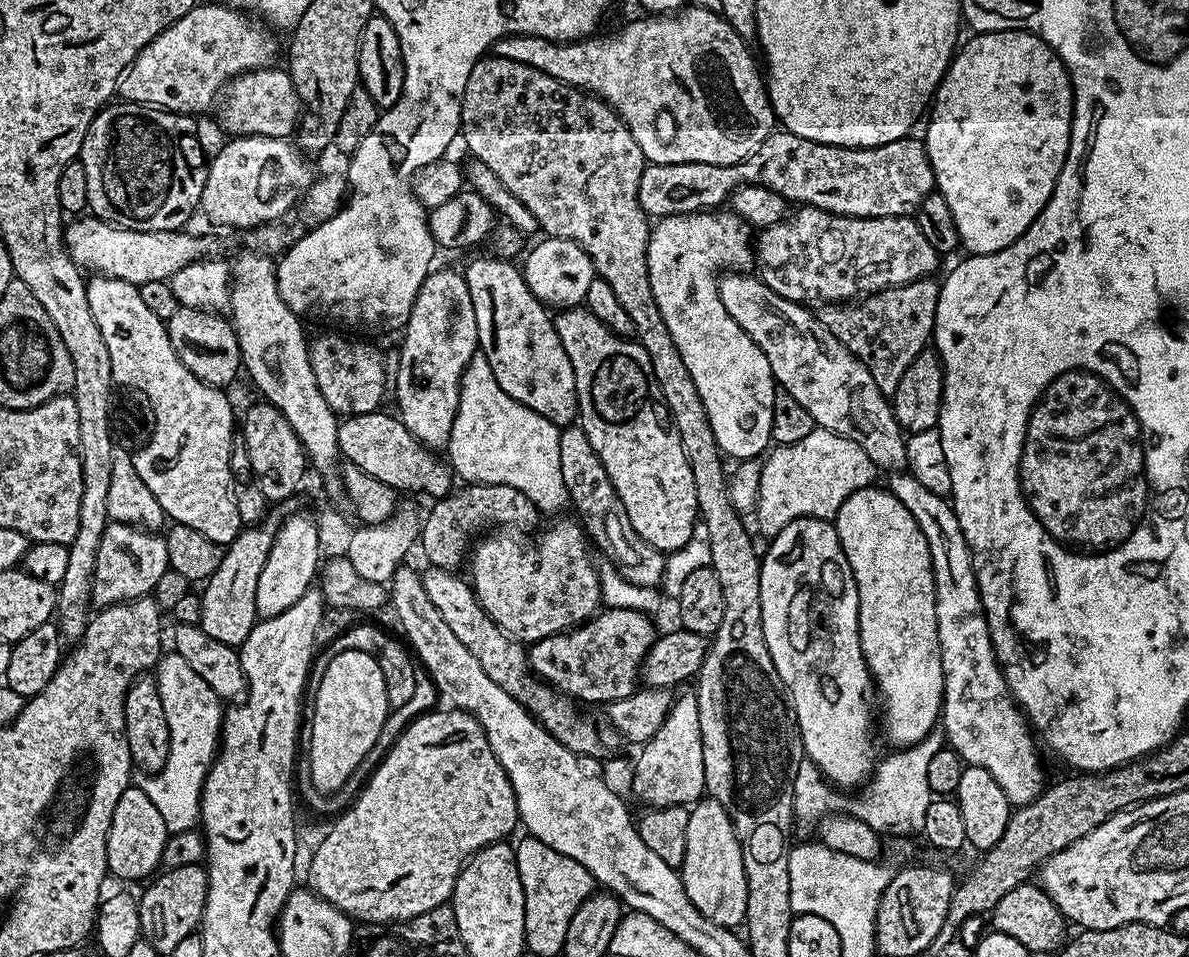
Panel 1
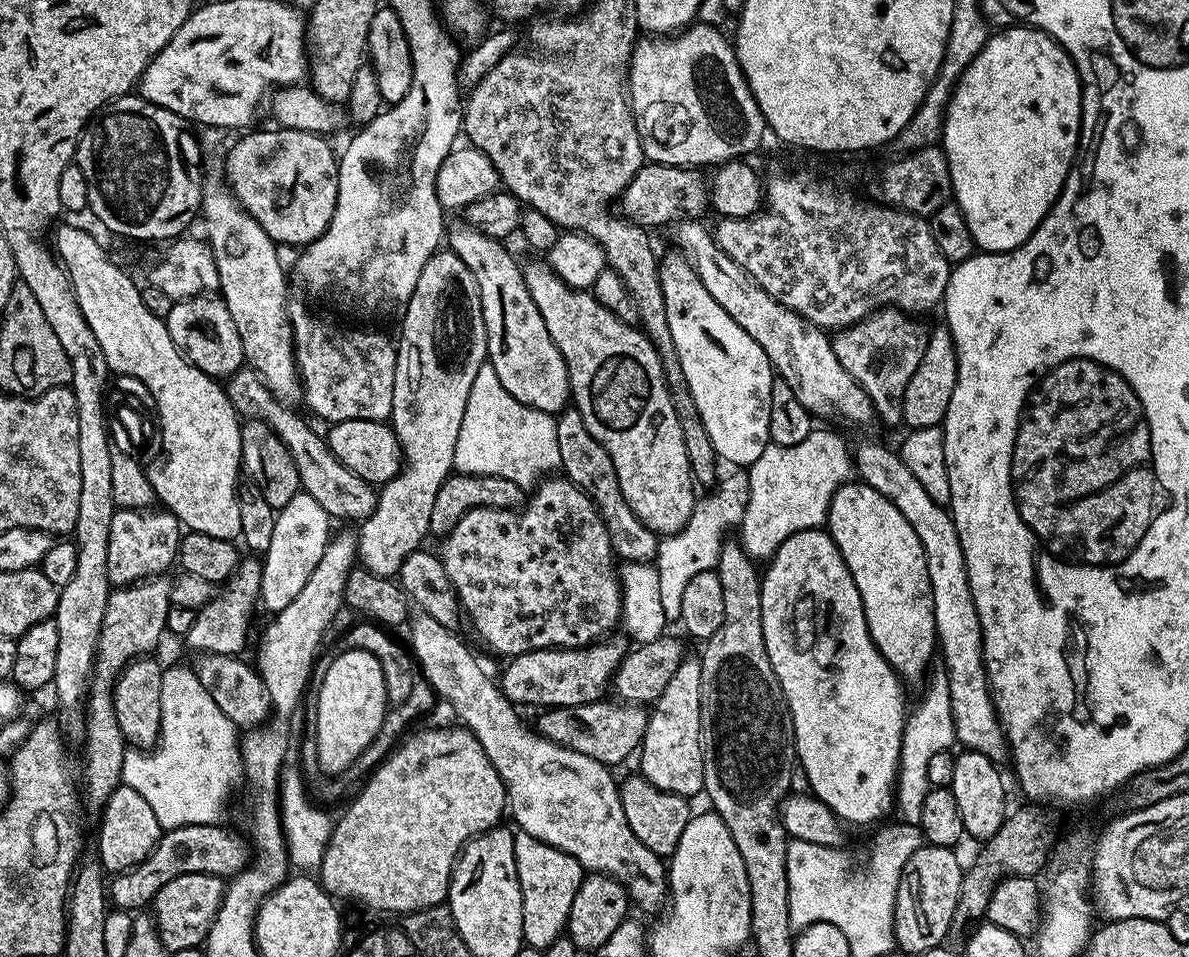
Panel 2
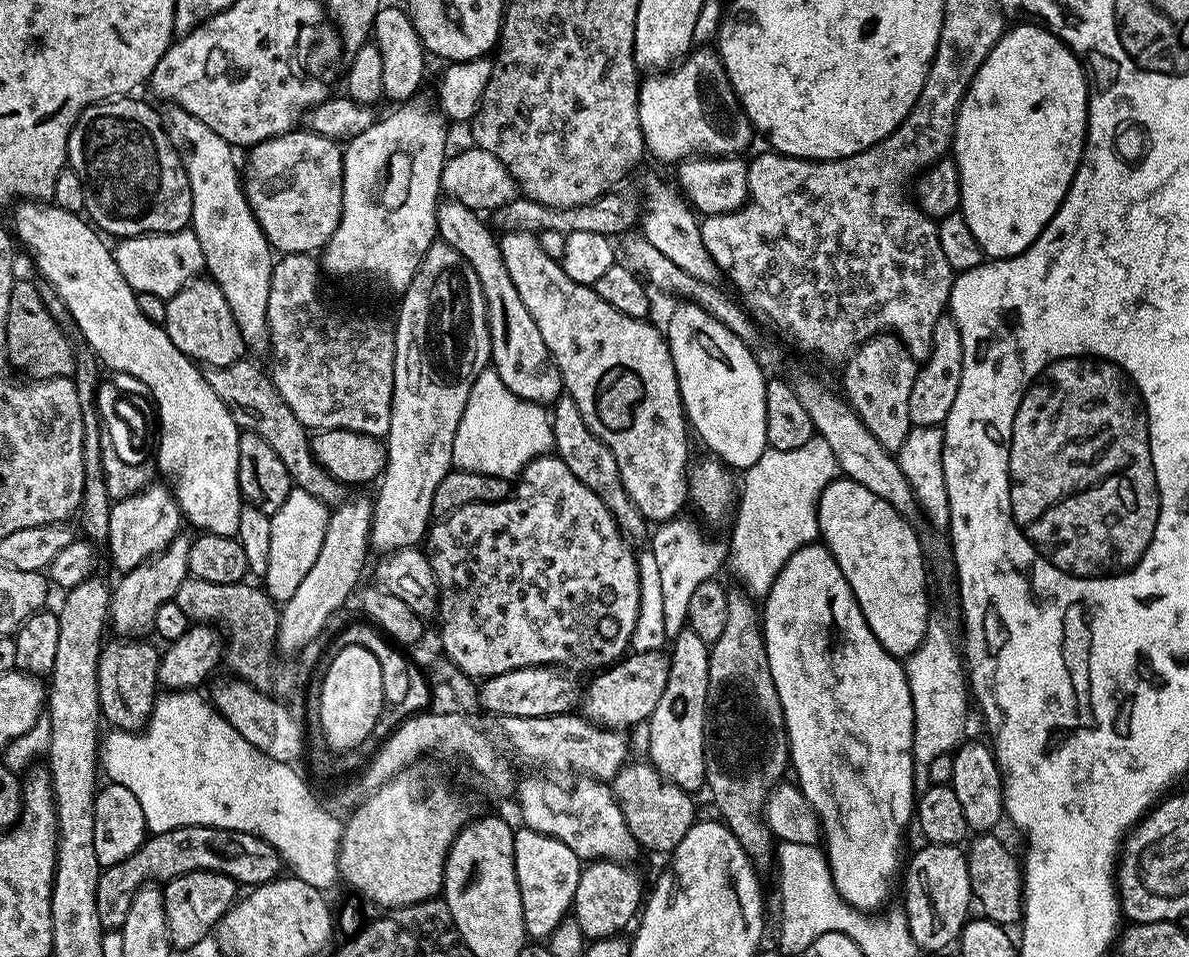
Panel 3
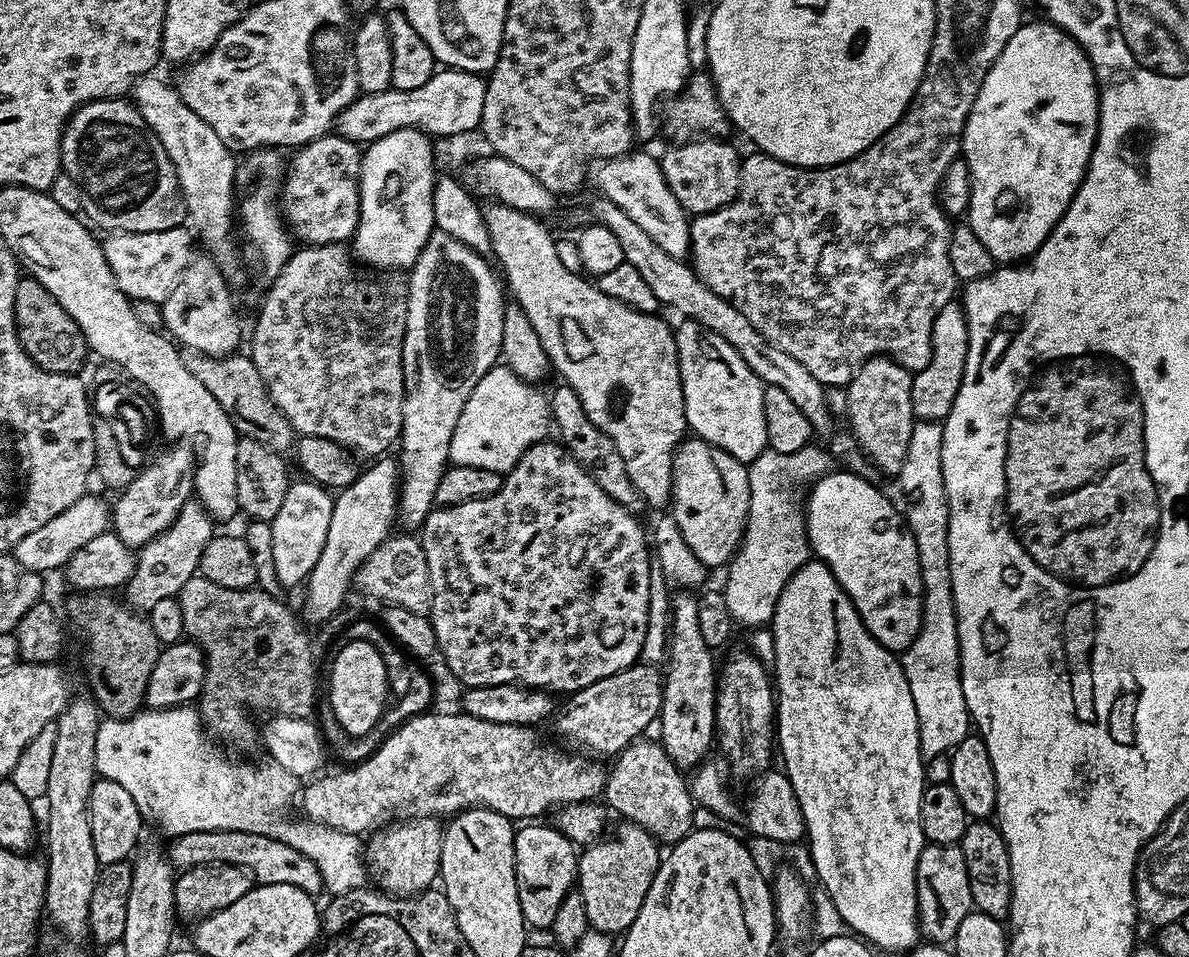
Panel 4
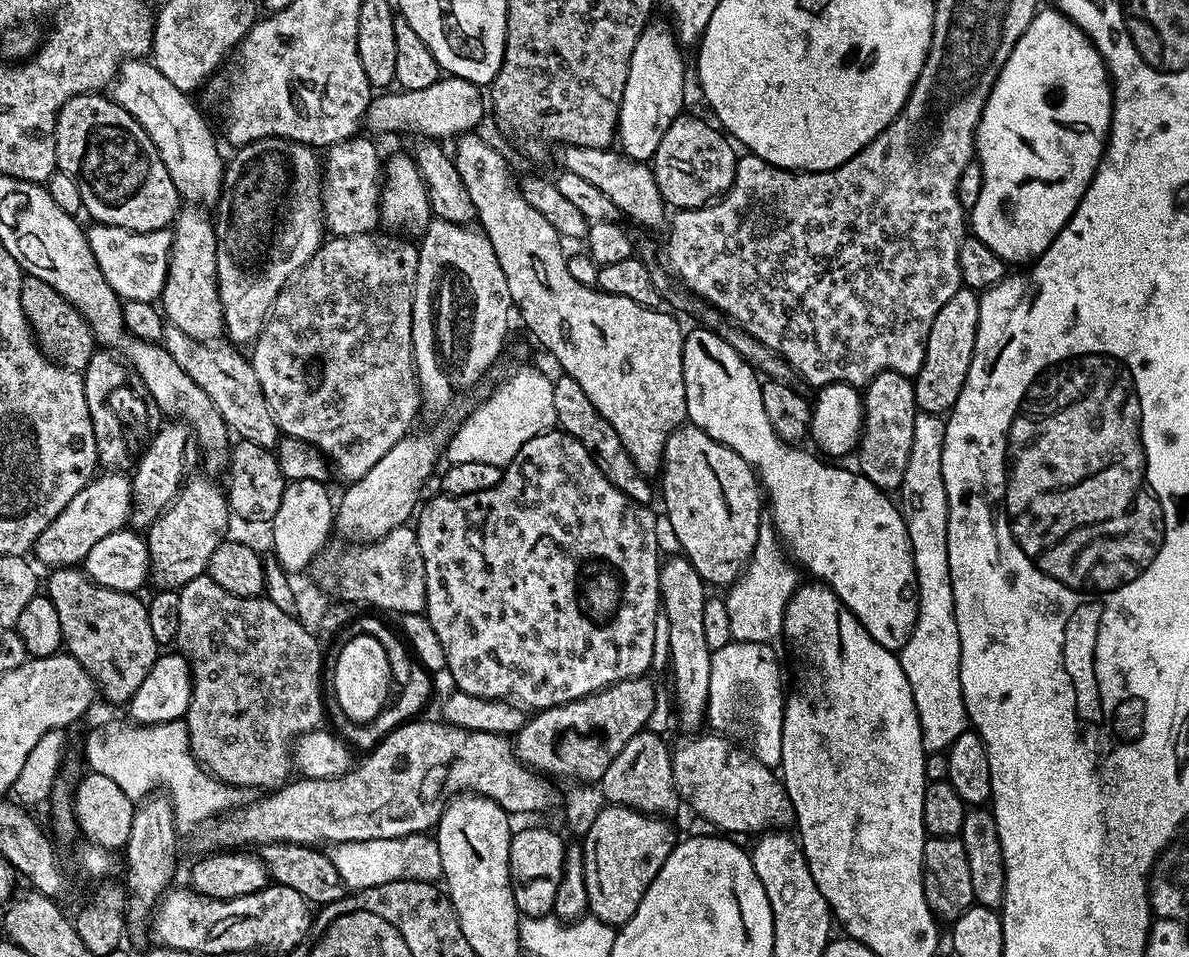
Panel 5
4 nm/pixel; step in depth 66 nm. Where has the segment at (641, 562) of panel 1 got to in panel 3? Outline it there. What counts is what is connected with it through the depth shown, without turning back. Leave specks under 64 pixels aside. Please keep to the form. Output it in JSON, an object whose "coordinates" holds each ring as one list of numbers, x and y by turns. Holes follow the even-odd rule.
{"coordinates":[[567,394,561,395,560,399,551,405,550,415,555,455,560,456,562,462,566,462,566,466,570,466,578,482,590,486,590,490,594,490,594,494,598,494,598,498,606,502,606,510,610,510,625,540,637,542,636,540,642,539,644,535,645,539,650,532,649,521,645,520,638,506,630,502,630,494,626,494,626,486,622,486,622,474,618,474,618,462,614,462,614,454,593,434,590,426,582,422,582,414,574,398]]}

